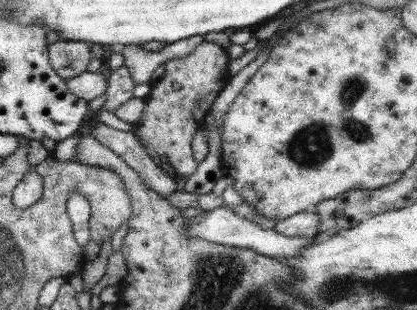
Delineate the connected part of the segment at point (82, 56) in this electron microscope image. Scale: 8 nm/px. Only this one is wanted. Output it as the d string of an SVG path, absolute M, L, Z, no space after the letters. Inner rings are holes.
M57 41L51 44L50 63L63 79L68 80L88 71L91 49L87 42Z

